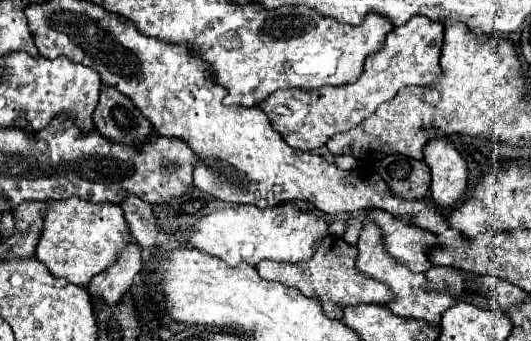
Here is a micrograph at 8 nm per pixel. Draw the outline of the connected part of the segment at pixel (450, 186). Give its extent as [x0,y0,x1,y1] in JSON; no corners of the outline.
[424,137,468,207]

